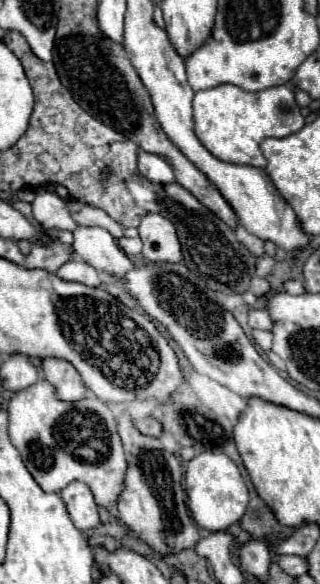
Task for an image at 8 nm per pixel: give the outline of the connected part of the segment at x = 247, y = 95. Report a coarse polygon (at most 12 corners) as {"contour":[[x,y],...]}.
{"contour":[[290,86],[194,94],[194,132],[224,162],[266,166],[264,138],[304,126]]}

